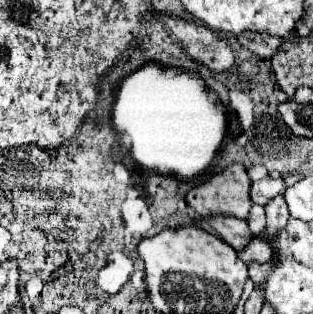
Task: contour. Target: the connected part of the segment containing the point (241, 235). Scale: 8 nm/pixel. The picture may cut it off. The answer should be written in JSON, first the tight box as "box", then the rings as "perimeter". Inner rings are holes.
{"box":[206,215,252,251],"perimeter":[[[210,215],[210,217],[206,217],[206,221],[220,235],[220,239],[224,243],[228,243],[230,247],[234,247],[236,251],[244,249],[244,245],[252,239],[252,235],[248,231],[248,223],[242,219],[234,219],[234,217],[226,217],[226,215]]]}

